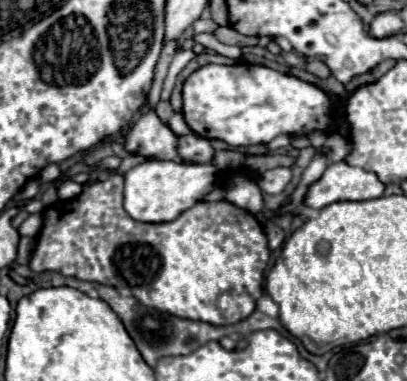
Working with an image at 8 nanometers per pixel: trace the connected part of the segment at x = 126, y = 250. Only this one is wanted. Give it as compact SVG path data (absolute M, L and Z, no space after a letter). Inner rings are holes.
M110 175L102 183L84 185L78 197L70 201L56 201L54 205L50 205L44 211L44 227L38 235L30 269L36 273L58 271L66 277L96 281L116 289L120 275L142 305L210 325L238 323L254 313L256 301L264 293L264 269L270 261L264 227L254 215L226 201L200 201L170 223L138 223L130 219L122 207L122 187L124 179L120 175Z

